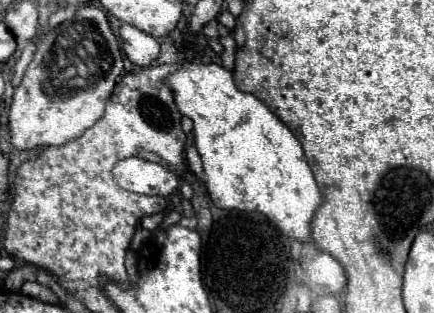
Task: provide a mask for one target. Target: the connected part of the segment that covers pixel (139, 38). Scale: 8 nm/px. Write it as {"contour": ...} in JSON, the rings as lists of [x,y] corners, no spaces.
{"contour":[[[122,25],[122,39],[124,39],[124,53],[134,65],[150,67],[158,63],[158,57],[160,57],[158,39],[142,33],[132,25]]]}

